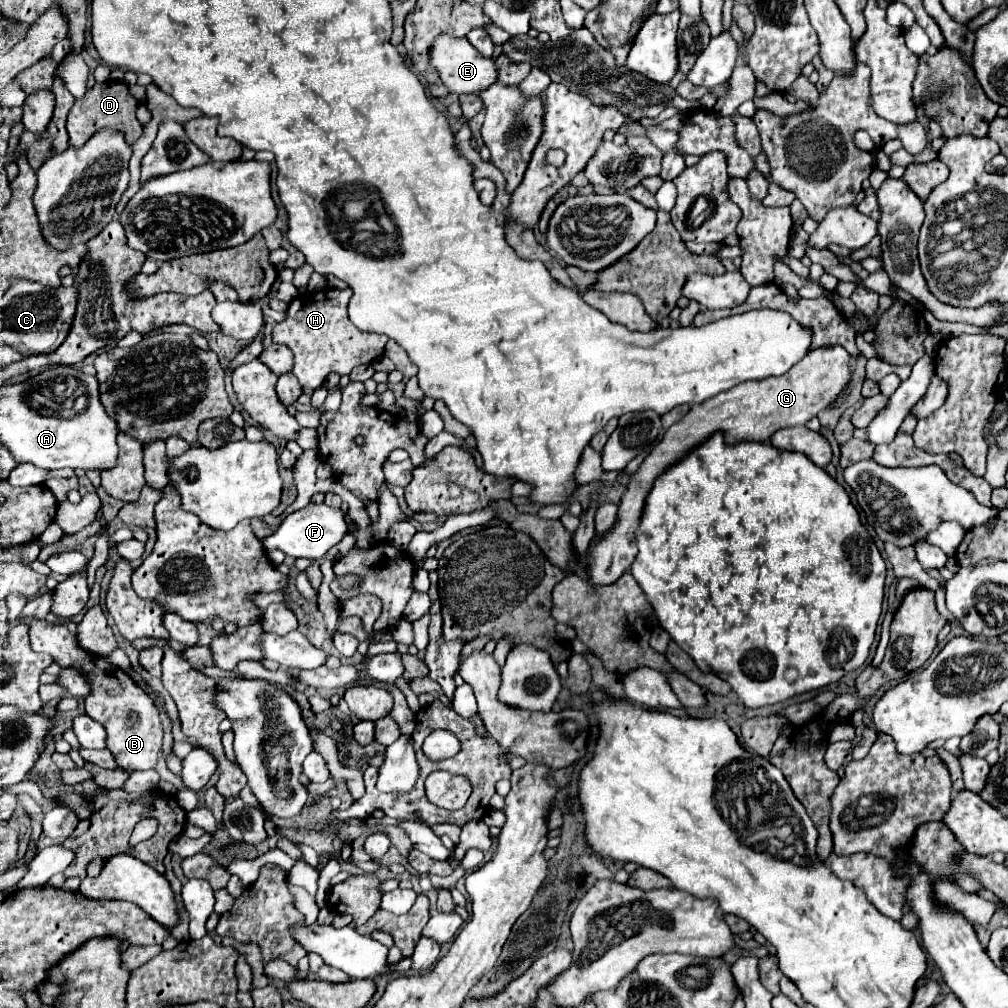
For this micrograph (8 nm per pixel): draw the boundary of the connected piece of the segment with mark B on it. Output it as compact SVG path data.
M24 620L24 624L28 624L30 628L30 645L34 651L46 652L60 666L66 666L66 668L72 666L74 670L80 670L88 678L92 692L84 700L86 714L106 728L108 750L114 754L118 768L126 772L154 768L162 752L164 732L162 732L160 714L152 704L152 700L148 698L148 694L124 670L108 664L100 656L94 656L82 650L78 646L76 636L70 634L66 626L58 622L46 622L46 620Z

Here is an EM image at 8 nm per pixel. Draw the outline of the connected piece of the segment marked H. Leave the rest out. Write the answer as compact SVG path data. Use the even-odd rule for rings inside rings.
M326 288L322 292L304 294L294 298L288 306L288 318L274 326L272 340L276 344L284 344L294 352L294 376L298 378L304 390L314 390L324 384L330 372L338 372L340 376L350 374L352 368L360 364L370 364L378 356L384 354L384 346L388 342L382 334L368 334L358 330L348 318L348 300L352 292Z

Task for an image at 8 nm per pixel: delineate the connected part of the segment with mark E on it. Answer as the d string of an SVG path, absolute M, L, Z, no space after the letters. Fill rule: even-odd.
M438 36L430 50L430 64L438 70L442 82L454 94L476 94L498 80L498 68L496 68L494 58L482 56L466 38Z

